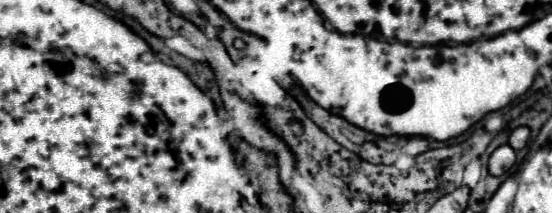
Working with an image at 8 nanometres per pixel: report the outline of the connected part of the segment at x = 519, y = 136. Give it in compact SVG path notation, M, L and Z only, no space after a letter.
M518 127L518 129L514 129L512 131L512 135L510 135L510 147L512 149L522 149L526 143L528 143L528 137L530 137L530 129L528 127Z

